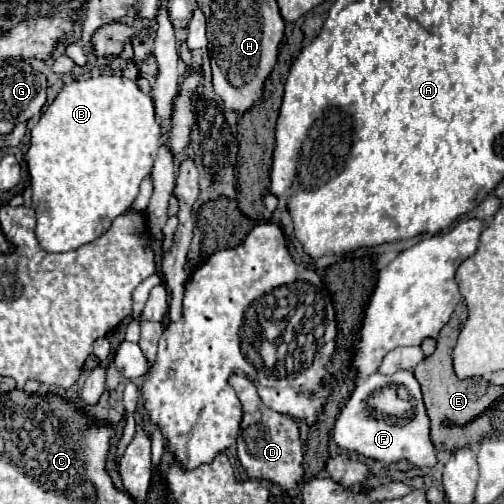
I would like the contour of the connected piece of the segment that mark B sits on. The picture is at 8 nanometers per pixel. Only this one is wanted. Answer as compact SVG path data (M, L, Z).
M111 74L111 76L97 76L97 78L89 78L89 80L71 82L69 86L65 86L61 90L61 94L55 98L55 102L41 116L41 120L33 126L31 146L29 146L27 156L25 156L27 166L29 166L29 176L33 176L33 188L31 190L33 190L33 208L35 208L35 214L37 214L37 230L35 232L37 232L37 240L39 240L41 248L47 250L47 252L69 252L69 250L75 250L75 248L79 248L87 242L93 242L101 234L105 234L111 228L111 222L131 208L131 204L135 202L135 198L139 194L141 180L151 174L155 154L159 150L159 138L161 138L161 126L155 122L153 100L151 100L151 96L143 94L133 80Z

